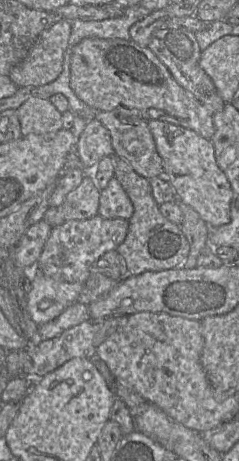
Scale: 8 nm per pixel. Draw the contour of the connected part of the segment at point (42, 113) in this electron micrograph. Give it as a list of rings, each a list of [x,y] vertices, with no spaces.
[[[29,98],[17,113],[22,136],[53,134],[63,128],[62,113],[48,99]]]

